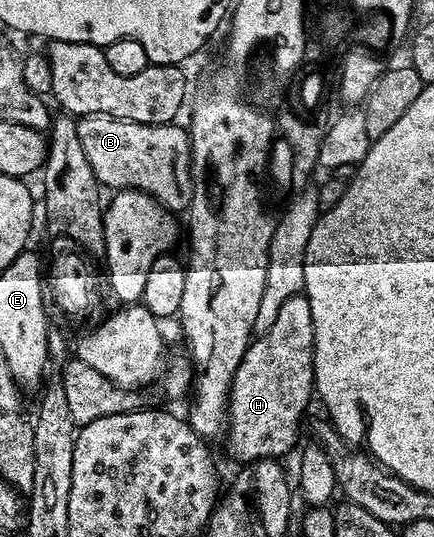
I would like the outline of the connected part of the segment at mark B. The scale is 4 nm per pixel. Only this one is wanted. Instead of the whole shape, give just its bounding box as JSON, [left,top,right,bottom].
[76,114,192,211]

